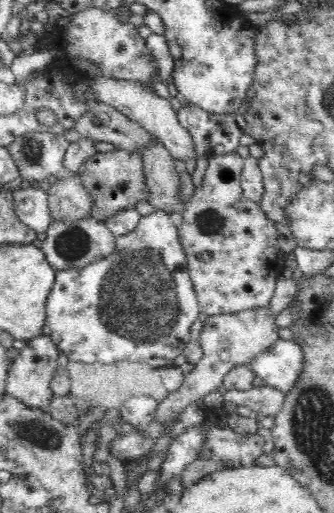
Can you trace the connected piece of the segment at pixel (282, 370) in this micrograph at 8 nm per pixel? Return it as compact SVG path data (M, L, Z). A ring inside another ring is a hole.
M280 340L266 353L258 355L252 361L251 369L264 386L278 389L286 396L297 387L304 365L300 344L294 340Z

